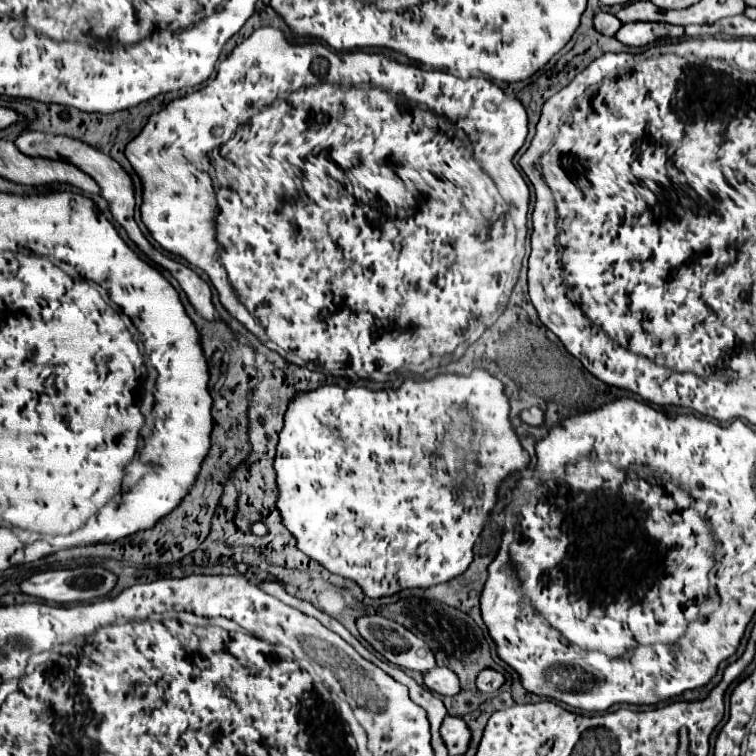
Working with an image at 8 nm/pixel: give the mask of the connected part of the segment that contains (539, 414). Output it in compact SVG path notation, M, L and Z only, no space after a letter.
M531 407L531 409L527 409L527 411L521 413L521 419L527 425L543 425L545 423L545 411L539 409L539 407Z

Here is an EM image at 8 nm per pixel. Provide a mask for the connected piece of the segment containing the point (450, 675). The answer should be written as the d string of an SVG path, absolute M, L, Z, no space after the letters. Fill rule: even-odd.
M435 667L425 673L425 685L439 695L457 695L461 691L459 677L447 667Z

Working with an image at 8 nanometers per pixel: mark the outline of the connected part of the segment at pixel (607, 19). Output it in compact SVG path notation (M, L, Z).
M597 13L597 19L593 19L595 23L595 29L603 35L615 35L619 31L619 27L623 25L613 13Z

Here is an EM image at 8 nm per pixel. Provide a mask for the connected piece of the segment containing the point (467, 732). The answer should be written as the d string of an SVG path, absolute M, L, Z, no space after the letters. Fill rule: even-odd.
M447 715L443 725L441 725L441 737L449 749L449 755L459 755L467 753L469 741L471 741L471 729L461 717Z

